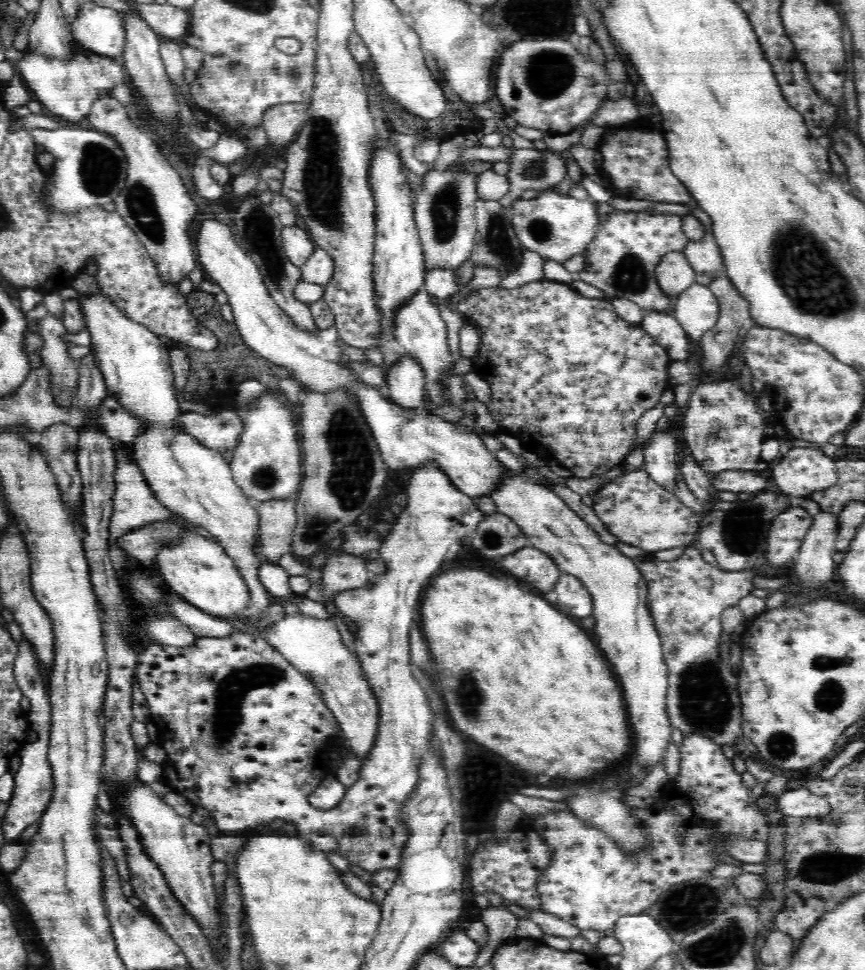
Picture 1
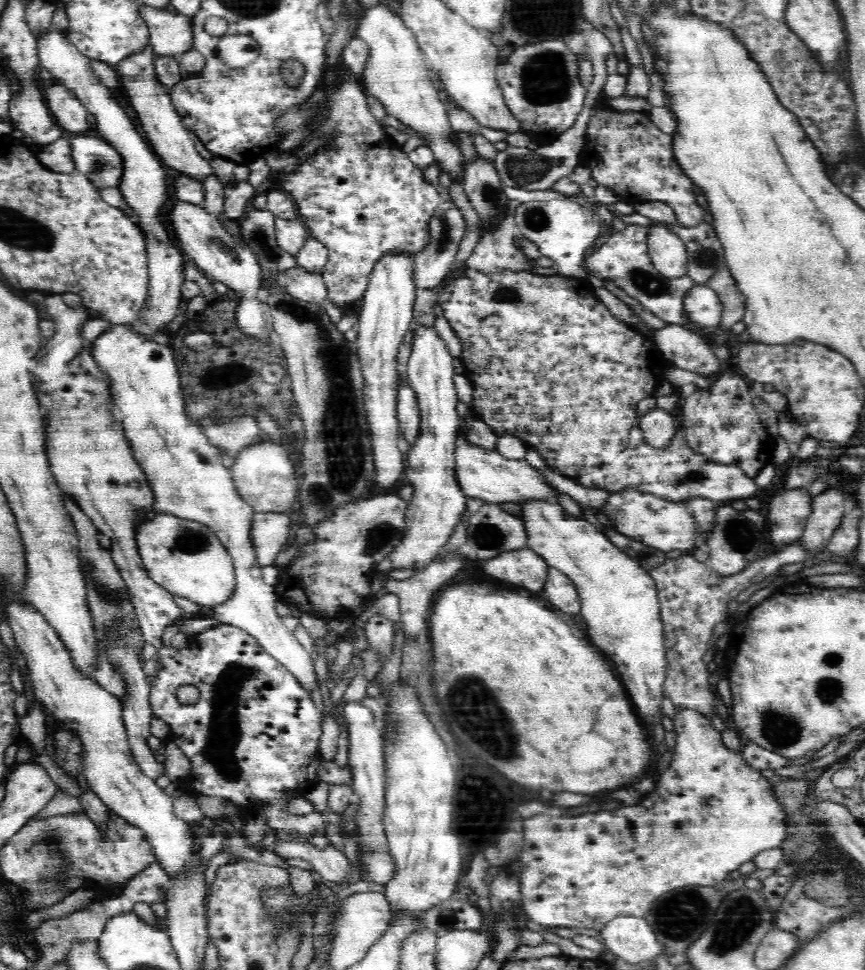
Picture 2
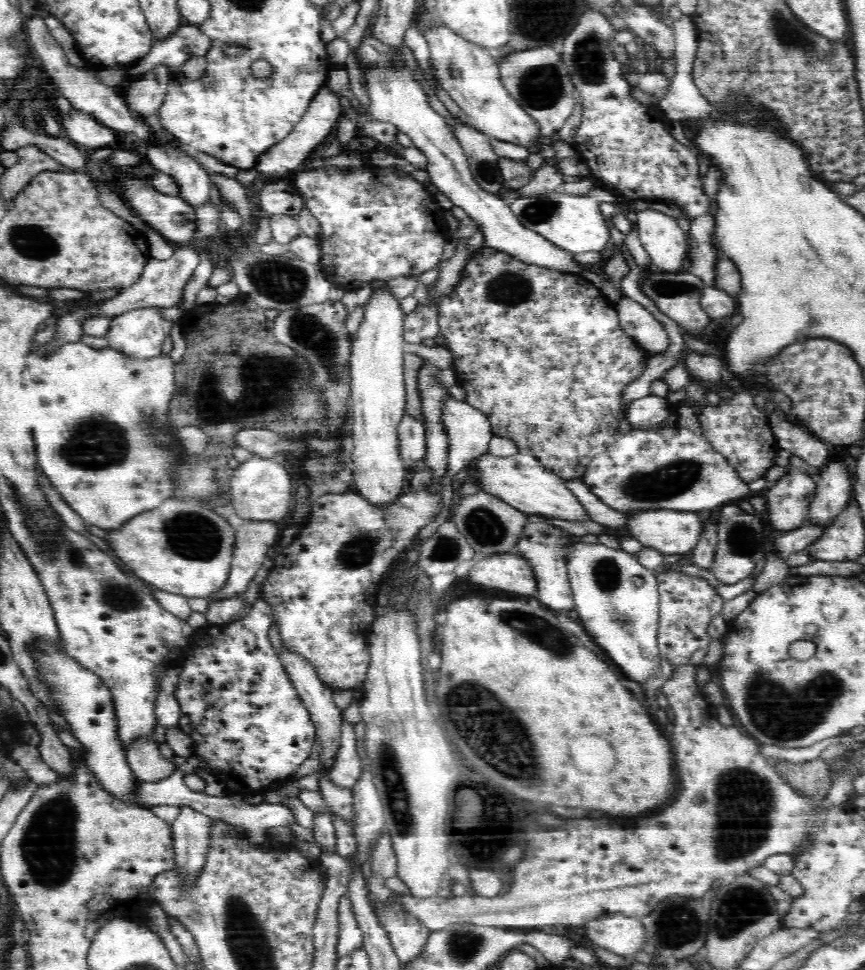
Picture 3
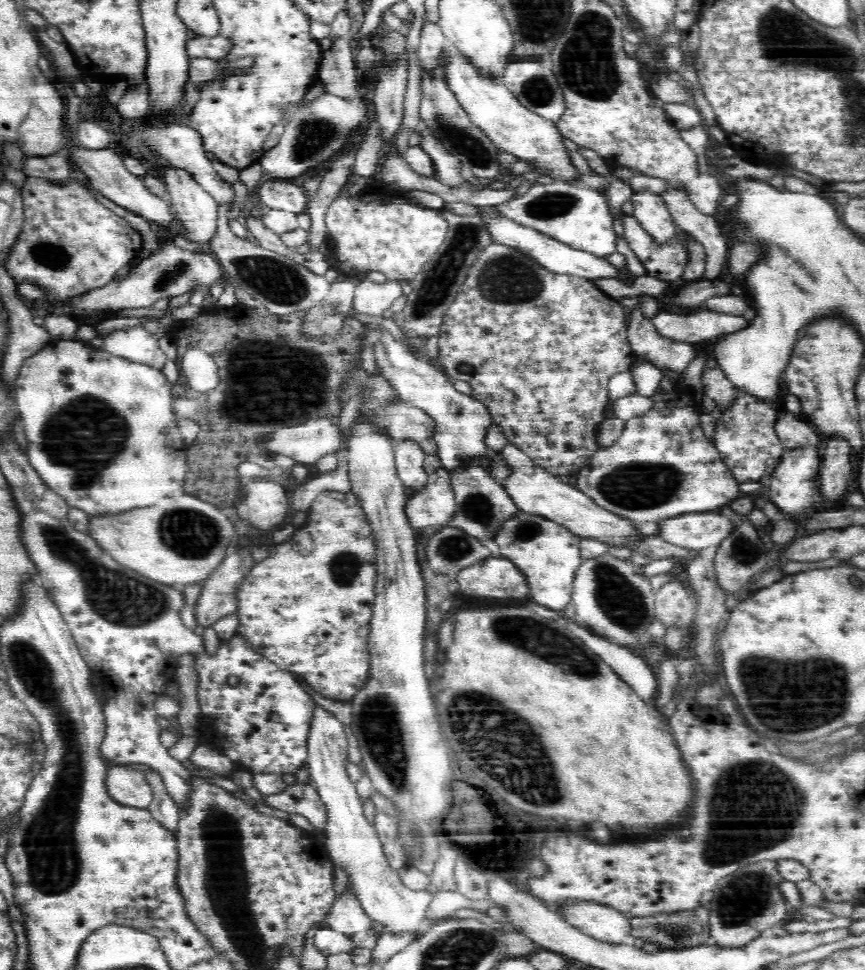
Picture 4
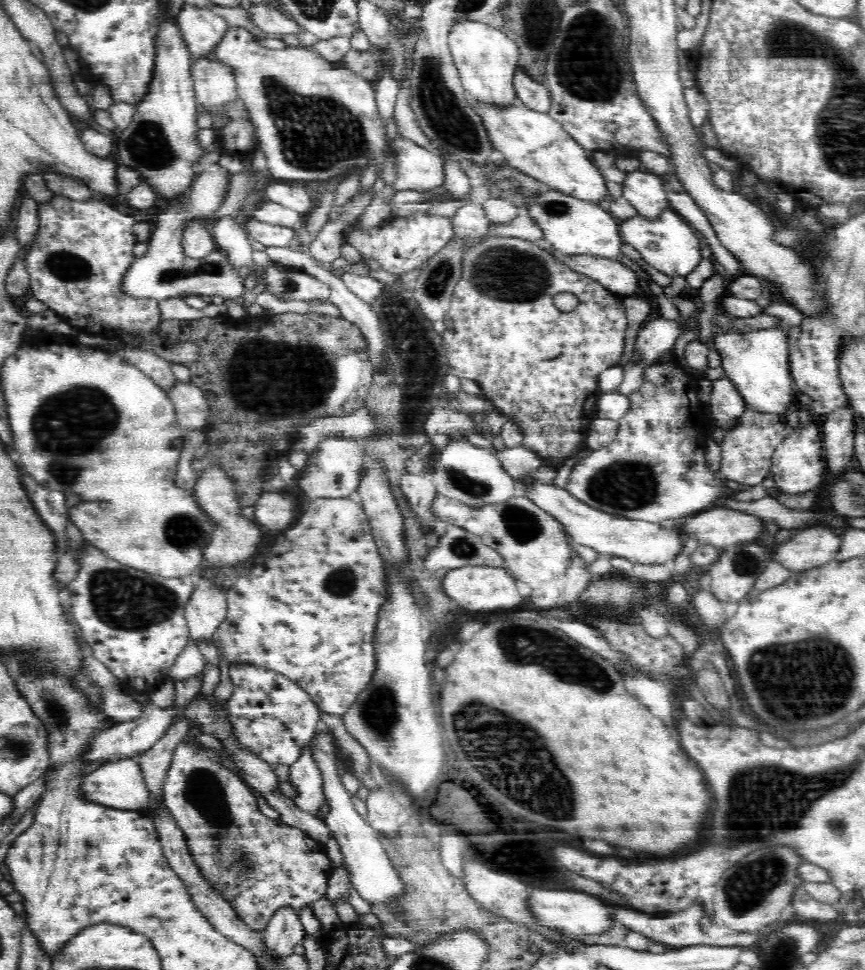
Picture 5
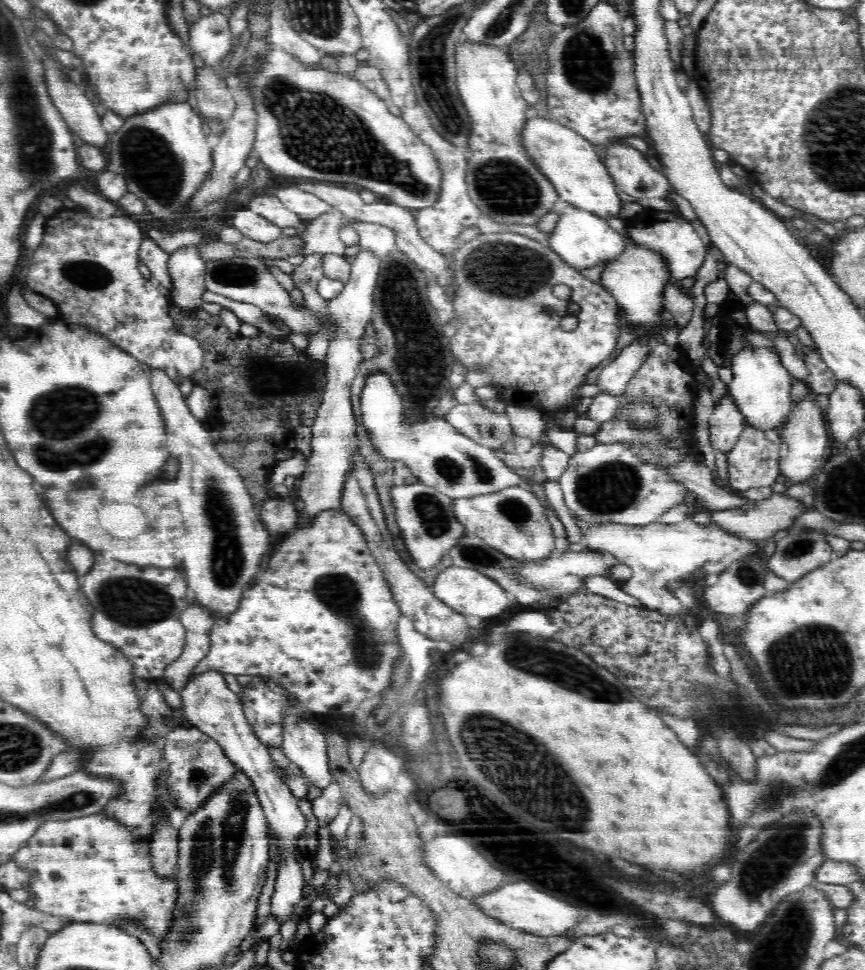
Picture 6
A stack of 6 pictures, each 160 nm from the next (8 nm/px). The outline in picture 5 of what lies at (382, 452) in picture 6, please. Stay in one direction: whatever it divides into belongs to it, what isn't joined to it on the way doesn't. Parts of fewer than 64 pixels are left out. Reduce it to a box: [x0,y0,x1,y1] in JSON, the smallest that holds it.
[432,442,517,507]

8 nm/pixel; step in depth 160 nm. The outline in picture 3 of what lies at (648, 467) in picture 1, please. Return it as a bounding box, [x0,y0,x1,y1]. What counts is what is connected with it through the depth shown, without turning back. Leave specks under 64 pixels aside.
[624,394,669,428]

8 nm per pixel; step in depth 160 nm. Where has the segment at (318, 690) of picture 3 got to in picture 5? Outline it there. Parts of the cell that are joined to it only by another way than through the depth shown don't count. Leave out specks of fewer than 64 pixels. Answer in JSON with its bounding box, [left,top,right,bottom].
[309,725,403,904]

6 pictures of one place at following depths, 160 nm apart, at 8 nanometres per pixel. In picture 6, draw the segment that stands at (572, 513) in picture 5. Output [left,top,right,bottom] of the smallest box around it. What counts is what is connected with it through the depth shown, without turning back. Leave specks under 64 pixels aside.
[578,517,758,611]

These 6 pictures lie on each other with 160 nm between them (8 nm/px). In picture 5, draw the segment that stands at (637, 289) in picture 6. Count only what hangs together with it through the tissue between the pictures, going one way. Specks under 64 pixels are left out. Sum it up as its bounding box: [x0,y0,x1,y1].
[552,251,638,296]

